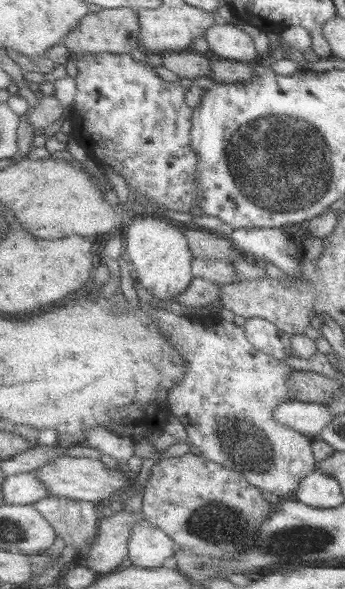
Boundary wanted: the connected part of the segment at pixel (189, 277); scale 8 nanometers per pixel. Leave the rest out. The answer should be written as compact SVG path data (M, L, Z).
M137 214L131 215L131 218L127 227L126 251L130 256L134 277L154 297L174 301L175 295L186 291L196 279L193 272L196 257L189 246L184 227L154 216Z

